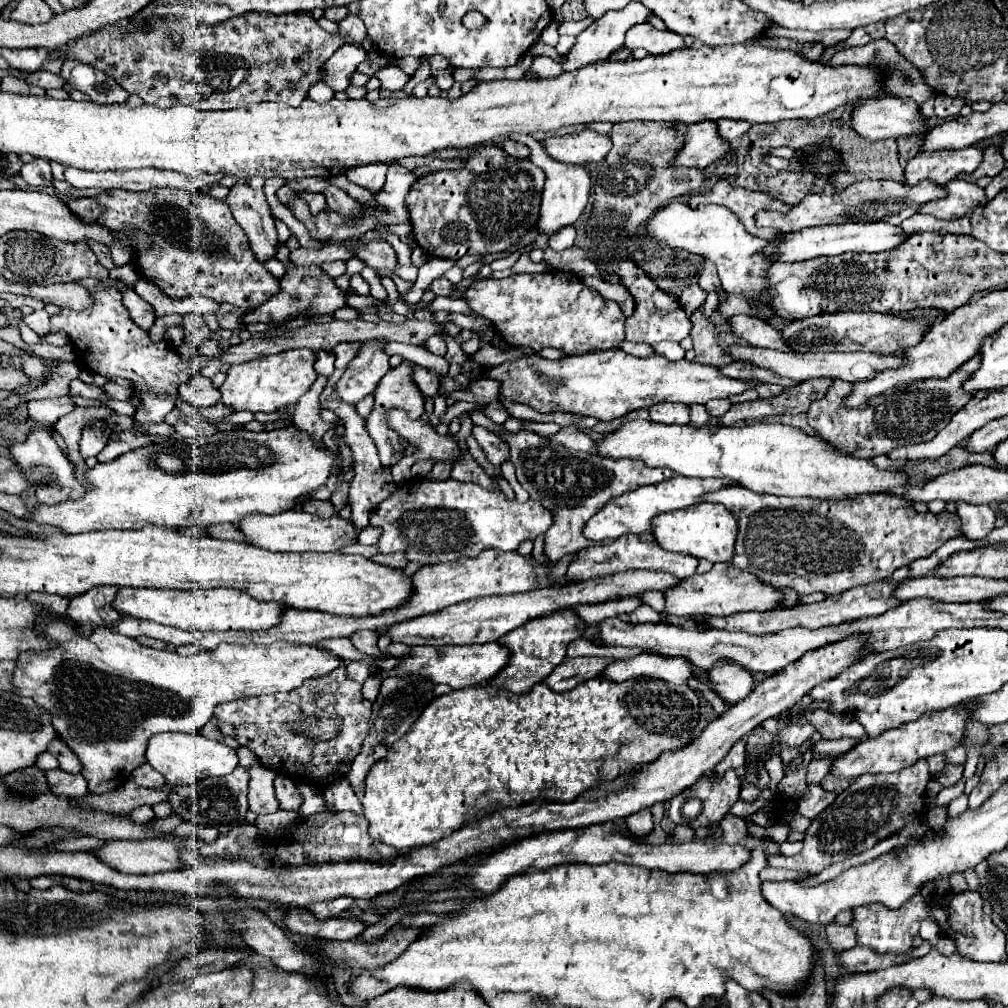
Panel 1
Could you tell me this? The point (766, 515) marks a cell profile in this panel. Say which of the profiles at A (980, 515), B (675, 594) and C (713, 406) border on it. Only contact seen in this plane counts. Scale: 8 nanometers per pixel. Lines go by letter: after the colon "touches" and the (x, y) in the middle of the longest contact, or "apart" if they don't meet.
A: touches (960, 522)
B: touches (753, 575)
C: apart

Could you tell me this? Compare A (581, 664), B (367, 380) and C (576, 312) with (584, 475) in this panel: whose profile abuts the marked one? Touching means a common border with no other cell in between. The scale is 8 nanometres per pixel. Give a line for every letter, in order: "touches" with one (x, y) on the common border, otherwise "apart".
A: apart
B: apart
C: apart

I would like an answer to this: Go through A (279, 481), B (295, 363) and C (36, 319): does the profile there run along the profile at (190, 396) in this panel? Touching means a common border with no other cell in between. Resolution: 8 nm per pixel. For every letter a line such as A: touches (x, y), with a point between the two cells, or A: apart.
A: apart
B: touches (221, 394)
C: apart

